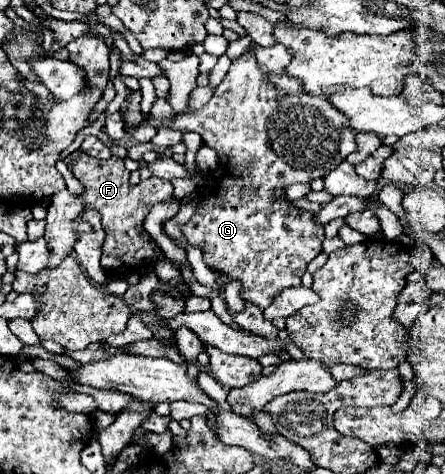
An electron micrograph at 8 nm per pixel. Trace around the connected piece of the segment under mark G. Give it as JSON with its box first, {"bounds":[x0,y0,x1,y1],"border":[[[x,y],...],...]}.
{"bounds":[149,50,355,310],"border":[[[251,50],[231,64],[211,100],[201,110],[193,114],[177,114],[171,122],[149,118],[149,124],[155,128],[169,124],[181,132],[197,132],[201,134],[205,146],[217,152],[217,182],[213,184],[207,180],[201,186],[197,214],[181,226],[181,232],[189,246],[203,250],[203,260],[209,268],[239,280],[243,284],[241,296],[247,302],[257,304],[261,310],[265,310],[285,288],[301,286],[301,276],[305,274],[307,264],[321,252],[321,242],[325,238],[323,226],[313,222],[311,212],[295,208],[287,200],[285,188],[291,184],[311,184],[315,178],[325,178],[325,174],[335,170],[355,150],[355,132],[345,128],[345,122],[345,114],[335,110],[321,96],[301,94],[277,98],[277,90],[269,86],[269,78],[257,66]]]}

